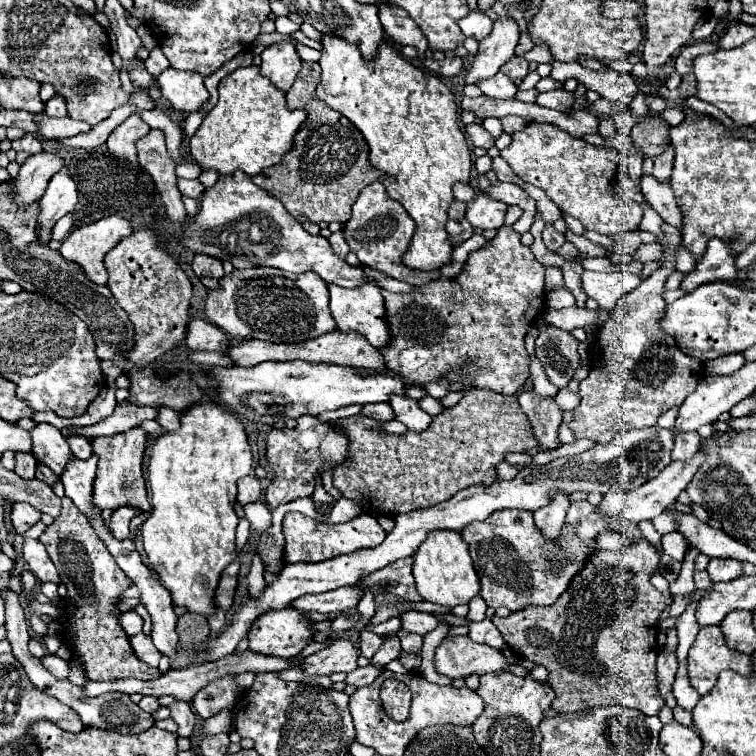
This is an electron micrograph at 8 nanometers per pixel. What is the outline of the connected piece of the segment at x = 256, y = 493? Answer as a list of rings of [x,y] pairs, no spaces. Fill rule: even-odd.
[[[255,474],[243,476],[241,480],[237,480],[237,490],[239,490],[237,500],[239,500],[241,504],[249,504],[249,502],[259,500],[259,496],[261,496],[261,484],[259,484],[259,478],[257,478]]]

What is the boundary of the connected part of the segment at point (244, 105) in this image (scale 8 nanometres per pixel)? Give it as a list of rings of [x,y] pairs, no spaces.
[[[257,66],[237,68],[219,82],[219,102],[191,136],[191,156],[203,170],[215,170],[219,174],[243,170],[255,176],[263,168],[283,160],[305,116],[305,112],[287,110],[285,94],[277,90],[269,78],[261,76]]]

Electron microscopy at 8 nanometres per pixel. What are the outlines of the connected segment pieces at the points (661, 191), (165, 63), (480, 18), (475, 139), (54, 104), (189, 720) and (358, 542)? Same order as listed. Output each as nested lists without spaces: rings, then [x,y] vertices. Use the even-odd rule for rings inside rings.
[[[645,174],[641,178],[641,190],[647,202],[657,210],[657,214],[665,222],[681,228],[681,210],[677,208],[671,184],[661,184],[659,180],[653,180],[651,174]]]
[[[155,46],[155,48],[149,52],[149,58],[145,60],[145,68],[147,68],[153,76],[157,76],[157,74],[161,74],[165,68],[169,68],[169,60],[165,60],[161,48]]]
[[[473,10],[465,18],[461,18],[457,24],[467,38],[475,38],[477,42],[481,42],[485,36],[489,36],[493,22],[487,14],[483,14],[479,10]]]
[[[471,124],[471,126],[467,126],[465,130],[467,130],[473,146],[479,146],[479,148],[489,150],[489,148],[495,144],[495,138],[493,138],[481,124]]]
[[[53,96],[49,102],[45,102],[45,114],[47,116],[65,116],[67,114],[65,100],[61,100],[61,96]]]
[[[175,702],[173,706],[169,706],[171,710],[171,718],[177,724],[177,736],[191,736],[193,726],[195,726],[195,714],[191,710],[191,706],[187,702]]]
[[[289,512],[283,520],[283,534],[285,534],[285,562],[321,562],[329,560],[339,554],[353,552],[359,546],[377,546],[385,540],[385,530],[379,526],[377,518],[369,514],[355,516],[343,524],[323,524],[301,512]]]

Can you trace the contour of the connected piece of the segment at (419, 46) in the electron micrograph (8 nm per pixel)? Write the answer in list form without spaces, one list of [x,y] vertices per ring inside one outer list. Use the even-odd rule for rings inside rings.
[[[381,4],[379,18],[381,18],[383,30],[389,40],[393,40],[399,46],[413,46],[417,50],[419,58],[425,56],[425,52],[427,52],[425,34],[421,32],[421,28],[417,28],[417,24],[413,24],[411,16],[405,10],[401,10],[397,6]]]

